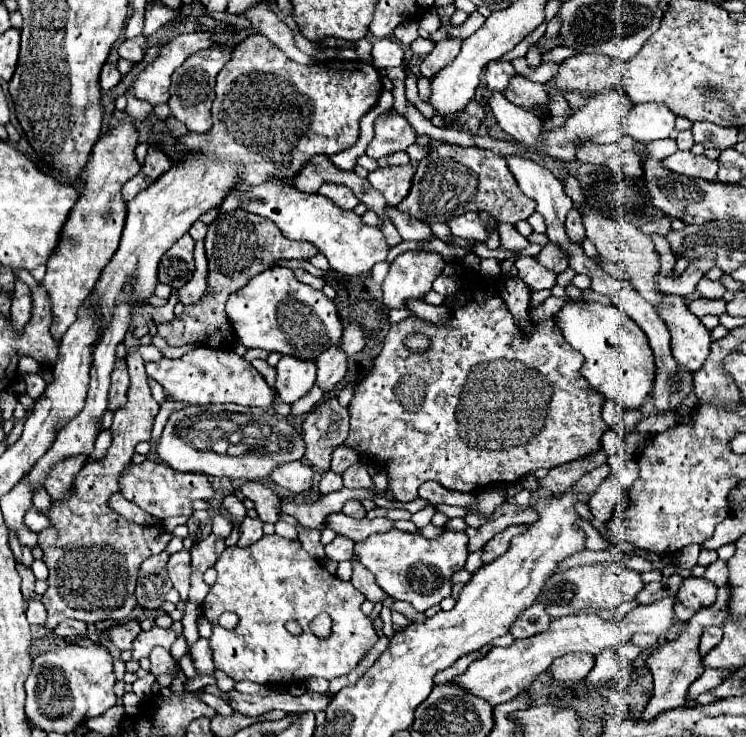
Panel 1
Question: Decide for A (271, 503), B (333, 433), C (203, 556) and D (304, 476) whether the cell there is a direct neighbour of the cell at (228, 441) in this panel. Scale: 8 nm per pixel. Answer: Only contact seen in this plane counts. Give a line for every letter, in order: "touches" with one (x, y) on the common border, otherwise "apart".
A: touches (254, 480)
B: touches (304, 443)
C: apart
D: touches (281, 465)

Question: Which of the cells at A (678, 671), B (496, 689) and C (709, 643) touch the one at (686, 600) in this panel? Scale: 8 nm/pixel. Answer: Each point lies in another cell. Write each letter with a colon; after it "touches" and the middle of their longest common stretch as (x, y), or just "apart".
A: touches (706, 606)
B: touches (673, 609)
C: apart

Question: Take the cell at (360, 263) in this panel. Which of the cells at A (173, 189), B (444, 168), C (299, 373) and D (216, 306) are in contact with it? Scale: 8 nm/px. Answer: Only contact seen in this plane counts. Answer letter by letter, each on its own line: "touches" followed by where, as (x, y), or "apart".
A: touches (249, 185)
B: apart
C: apart
D: touches (275, 224)

